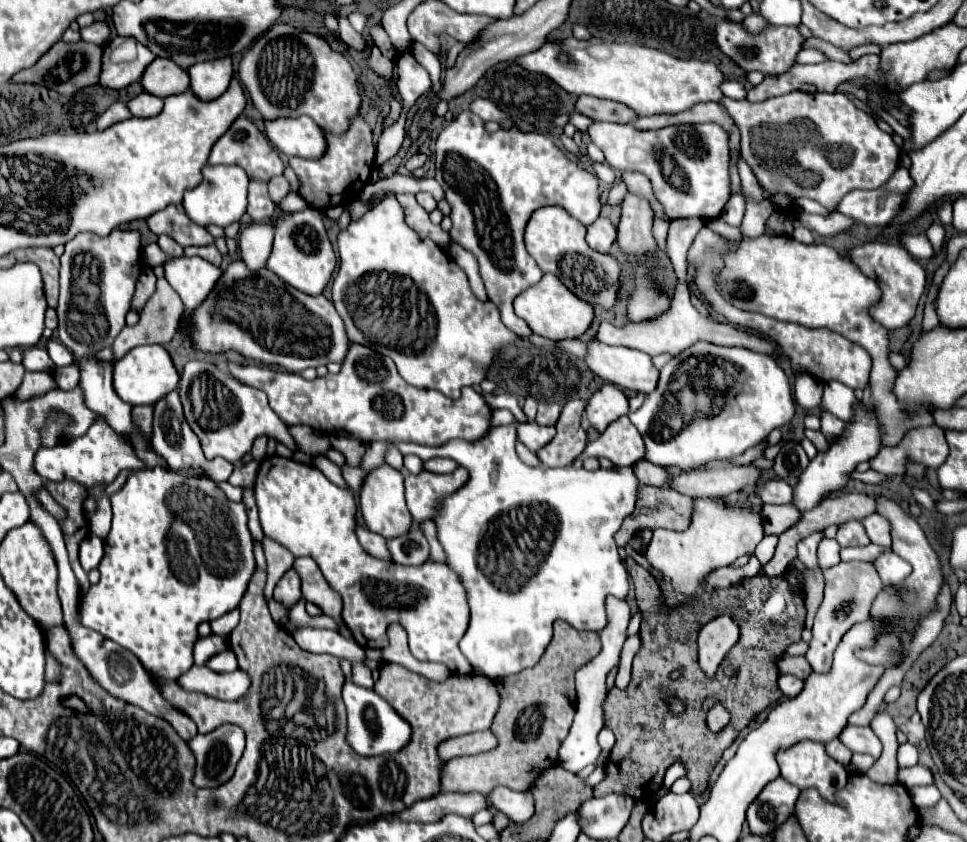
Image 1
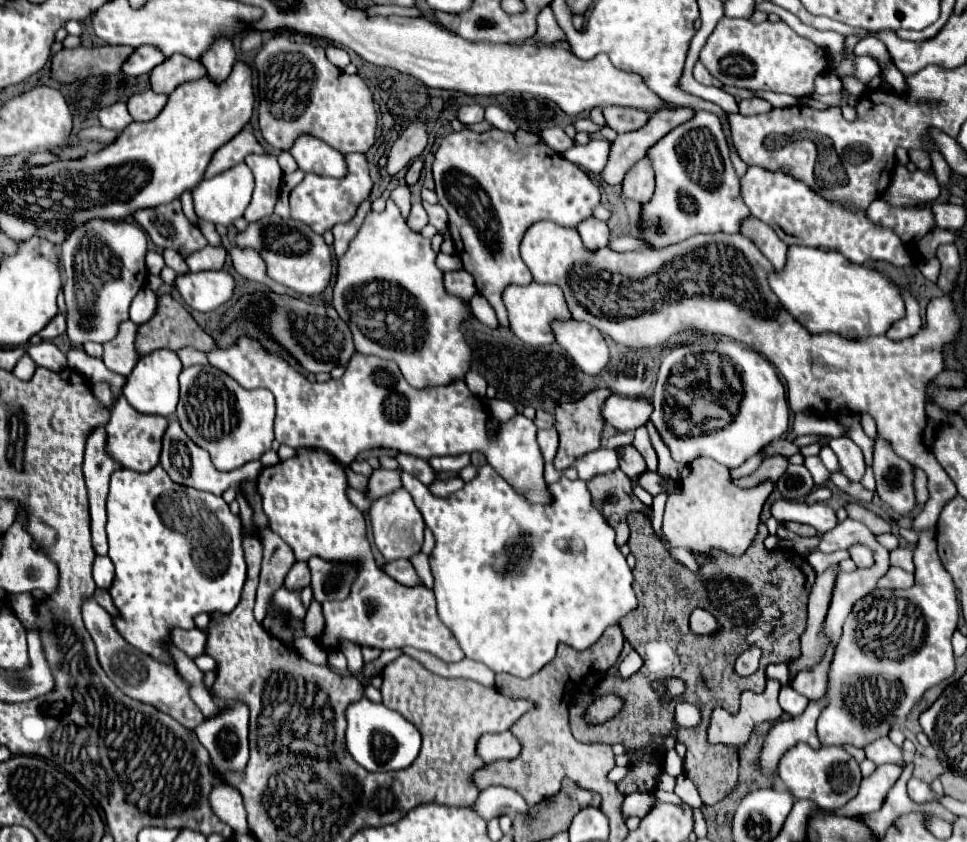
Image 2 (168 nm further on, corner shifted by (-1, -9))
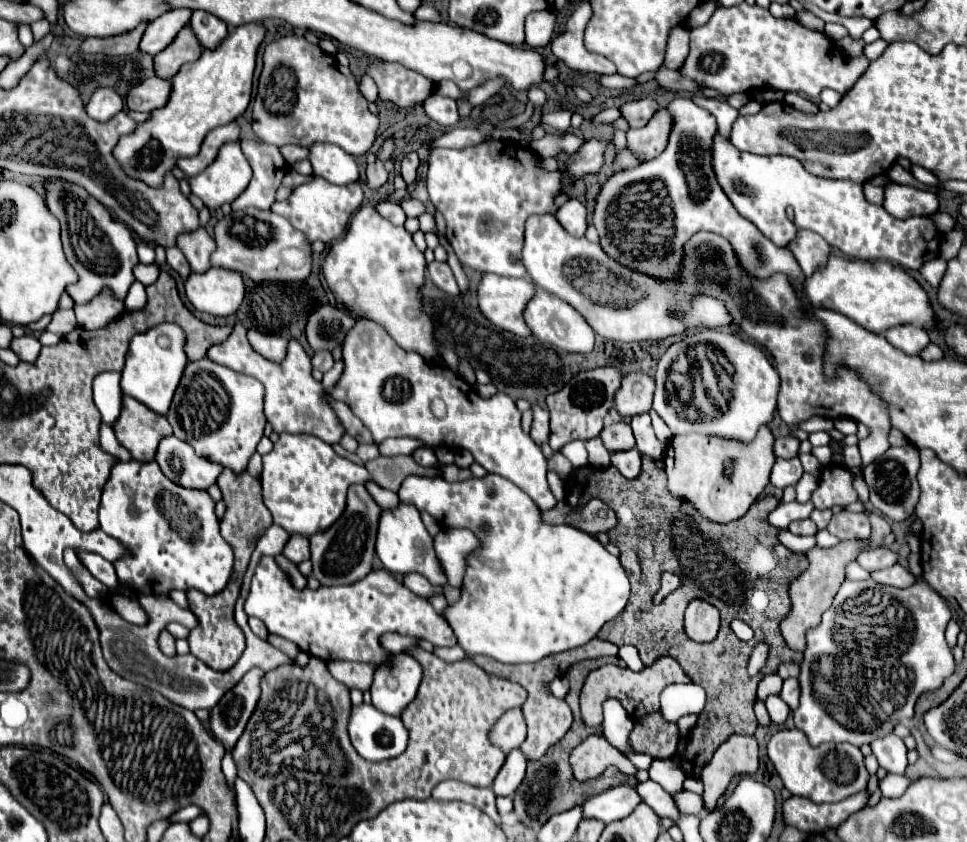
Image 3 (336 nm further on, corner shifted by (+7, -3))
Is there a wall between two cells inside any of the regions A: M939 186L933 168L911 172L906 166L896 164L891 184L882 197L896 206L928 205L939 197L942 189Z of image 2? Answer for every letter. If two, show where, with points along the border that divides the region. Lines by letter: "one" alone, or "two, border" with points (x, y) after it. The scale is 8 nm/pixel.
A: one

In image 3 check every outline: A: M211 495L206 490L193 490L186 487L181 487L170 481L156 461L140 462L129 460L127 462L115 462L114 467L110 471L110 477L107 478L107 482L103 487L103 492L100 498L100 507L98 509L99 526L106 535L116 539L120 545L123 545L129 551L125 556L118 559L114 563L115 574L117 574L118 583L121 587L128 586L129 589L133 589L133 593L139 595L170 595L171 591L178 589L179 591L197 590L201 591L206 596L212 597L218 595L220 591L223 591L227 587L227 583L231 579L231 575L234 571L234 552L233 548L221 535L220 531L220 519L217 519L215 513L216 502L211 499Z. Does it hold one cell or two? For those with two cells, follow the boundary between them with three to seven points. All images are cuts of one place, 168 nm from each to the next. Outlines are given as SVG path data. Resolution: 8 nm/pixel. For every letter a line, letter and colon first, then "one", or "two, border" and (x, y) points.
A: one

